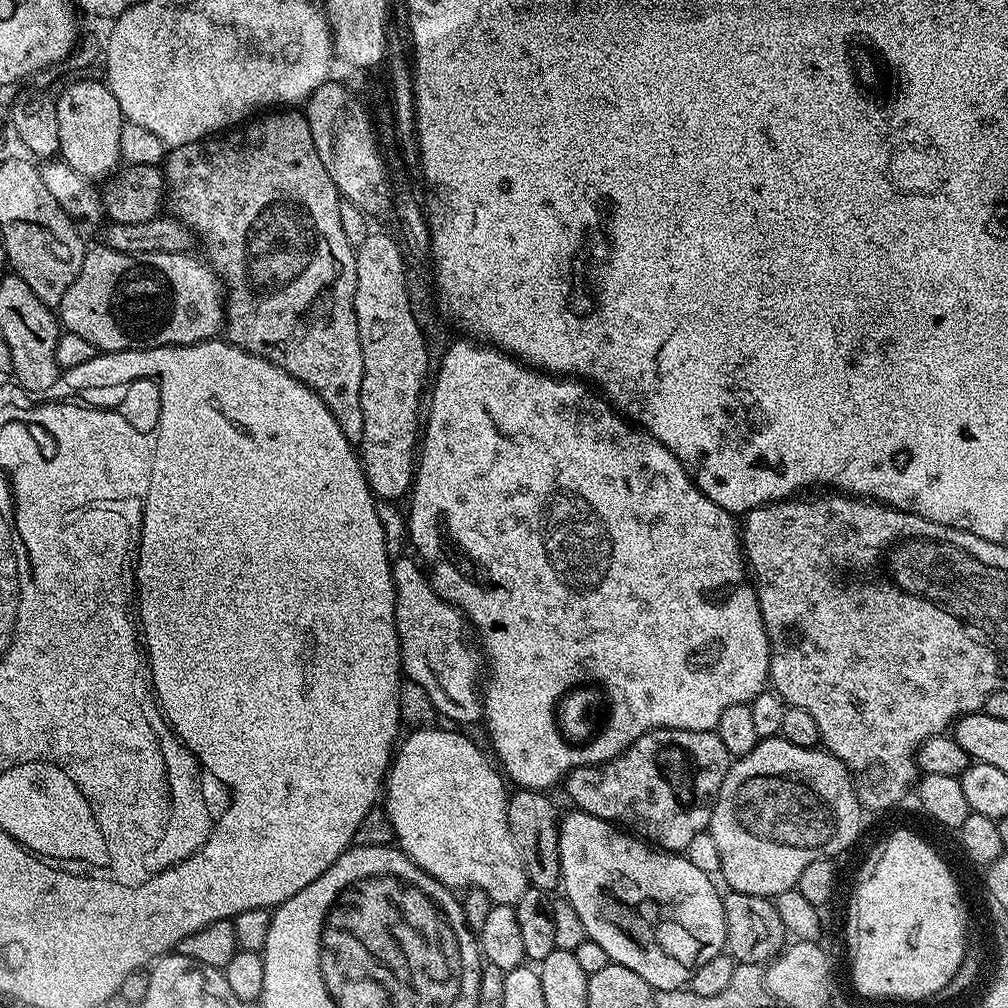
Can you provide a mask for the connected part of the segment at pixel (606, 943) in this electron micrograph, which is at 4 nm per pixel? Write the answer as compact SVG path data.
M572 810L568 817L563 817L560 820L558 854L562 866L560 878L563 895L572 903L574 910L578 910L578 918L582 918L582 926L586 926L588 939L598 942L598 946L602 946L602 950L606 950L611 963L626 966L626 970L634 970L634 974L638 974L638 978L646 978L646 982L653 990L664 991L685 987L691 981L694 970L698 970L698 966L702 966L702 962L710 962L710 958L719 956L725 951L726 914L724 913L724 898L721 889L716 889L712 885L713 877L709 873L698 870L698 866L694 866L694 862L690 862L687 855L657 850L645 843L643 839L629 834L623 827L613 824L612 821L594 818L579 810Z

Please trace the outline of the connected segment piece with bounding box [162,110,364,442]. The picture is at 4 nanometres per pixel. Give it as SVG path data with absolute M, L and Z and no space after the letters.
M272 110L227 134L217 134L211 138L195 140L192 144L171 149L162 161L162 171L166 188L166 208L172 216L180 220L187 228L192 229L208 243L207 263L211 264L217 276L224 281L226 289L226 339L230 344L237 344L247 352L277 364L282 370L300 380L307 388L312 388L322 402L334 414L338 426L342 426L342 434L353 442L359 441L362 434L362 346L358 338L358 322L354 314L354 286L356 285L356 254L353 241L348 241L344 233L344 220L340 217L342 197L340 191L330 182L330 174L326 174L326 166L322 166L322 158L318 158L318 150L314 146L314 138L310 134L307 115L300 110Z

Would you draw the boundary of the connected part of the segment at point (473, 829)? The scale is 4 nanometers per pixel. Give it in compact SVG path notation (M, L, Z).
M429 726L419 730L409 731L408 737L403 737L402 743L395 749L394 759L386 773L386 787L382 792L382 807L386 813L387 823L390 825L390 832L396 835L395 843L401 852L418 865L426 874L430 874L438 882L442 882L448 888L453 890L464 890L467 888L477 888L482 890L492 904L510 904L516 905L518 898L529 888L526 870L522 862L522 854L518 854L518 846L514 846L514 838L510 834L508 825L508 797L509 789L504 789L506 780L498 771L497 765L484 757L484 752L472 740L467 740L460 732L447 732L444 728Z

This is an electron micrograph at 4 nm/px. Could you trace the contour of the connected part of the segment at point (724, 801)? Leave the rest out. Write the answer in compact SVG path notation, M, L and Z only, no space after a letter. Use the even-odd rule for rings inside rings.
M781 735L761 739L754 746L754 750L750 750L750 754L735 757L729 763L728 773L716 795L716 804L712 807L710 831L714 842L718 842L718 850L720 851L719 875L724 876L725 882L728 883L727 887L731 891L741 892L742 894L758 894L769 898L775 898L783 892L793 891L800 883L802 870L806 870L806 866L810 866L812 863L812 857L819 853L825 853L826 850L842 848L848 844L848 841L852 840L852 837L856 834L857 809L852 791L849 791L848 782L844 779L846 769L848 769L846 765L837 756L832 755L823 747L807 748L806 746L798 746L794 742L785 740Z

